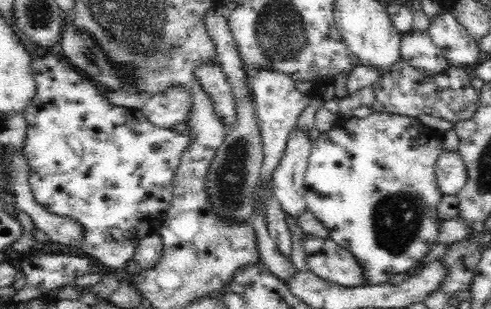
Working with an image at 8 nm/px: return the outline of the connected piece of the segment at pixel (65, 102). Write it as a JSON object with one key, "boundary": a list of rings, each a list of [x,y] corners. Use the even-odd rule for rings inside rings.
{"boundary":[[[47,52],[47,54],[32,59],[31,70],[37,83],[36,97],[29,103],[24,110],[24,117],[28,124],[27,138],[24,149],[22,150],[25,161],[29,165],[29,186],[33,191],[33,196],[37,203],[44,206],[49,212],[58,216],[69,216],[74,218],[85,231],[85,242],[79,245],[79,250],[83,254],[89,255],[89,258],[103,264],[103,267],[114,270],[125,270],[137,248],[138,243],[147,236],[156,235],[163,227],[167,208],[169,208],[169,200],[171,199],[171,188],[173,188],[173,174],[177,170],[177,162],[185,150],[185,146],[189,146],[189,133],[187,130],[183,134],[179,134],[173,129],[163,129],[149,123],[142,111],[137,109],[128,109],[121,106],[112,105],[103,92],[98,91],[97,87],[84,78],[80,71],[69,64],[69,61],[63,56]]]}

